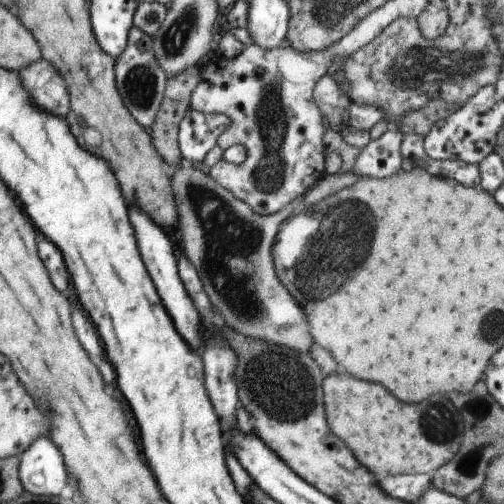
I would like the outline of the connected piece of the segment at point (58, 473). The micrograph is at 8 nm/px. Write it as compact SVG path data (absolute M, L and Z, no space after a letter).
M36 438L18 458L20 483L25 491L57 496L65 488L67 472L61 454L47 438Z

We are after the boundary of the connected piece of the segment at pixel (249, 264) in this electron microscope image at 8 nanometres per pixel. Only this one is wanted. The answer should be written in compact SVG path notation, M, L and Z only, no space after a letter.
M178 163L173 166L171 185L177 214L181 214L178 227L180 249L197 271L212 308L229 331L239 332L245 338L309 353L313 341L307 316L300 303L277 282L269 256L269 244L273 244L271 238L275 236L279 222L295 211L290 207L261 216L203 171L202 167Z

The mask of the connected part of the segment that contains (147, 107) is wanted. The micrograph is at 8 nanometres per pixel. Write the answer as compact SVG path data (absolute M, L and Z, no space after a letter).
M134 25L129 30L128 45L125 46L124 52L125 54L115 60L116 90L133 118L147 130L155 120L155 114L163 99L167 74L160 68L156 56L153 55L151 36L144 34Z

